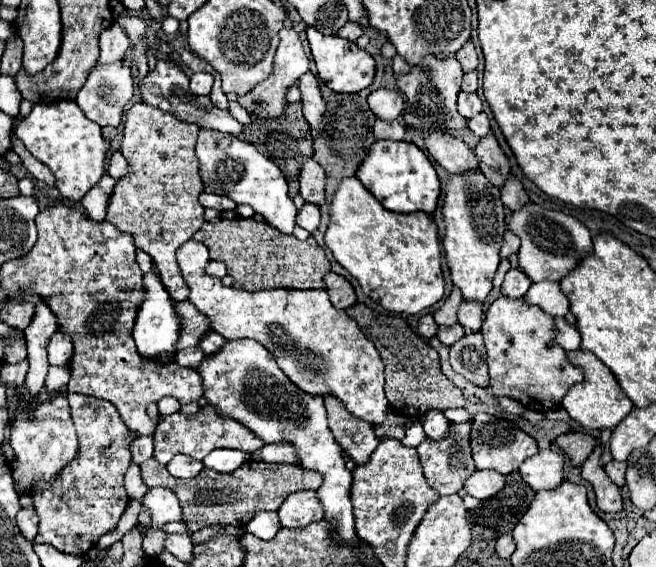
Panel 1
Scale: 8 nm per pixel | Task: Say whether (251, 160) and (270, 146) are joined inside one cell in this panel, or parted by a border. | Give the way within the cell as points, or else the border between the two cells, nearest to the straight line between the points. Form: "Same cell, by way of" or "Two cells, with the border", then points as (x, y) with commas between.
Two cells, with the border (239, 137), (241, 140), (254, 144), (261, 154), (270, 158), (279, 166), (286, 178), (289, 196), (294, 199)

